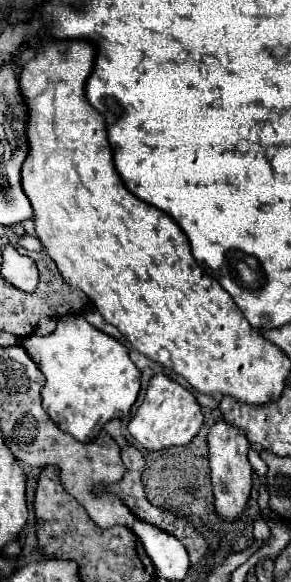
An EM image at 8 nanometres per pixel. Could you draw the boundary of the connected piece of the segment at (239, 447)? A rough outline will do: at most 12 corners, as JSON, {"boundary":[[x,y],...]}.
{"boundary":[[209,432],[215,514],[235,522],[251,494],[245,434]]}

